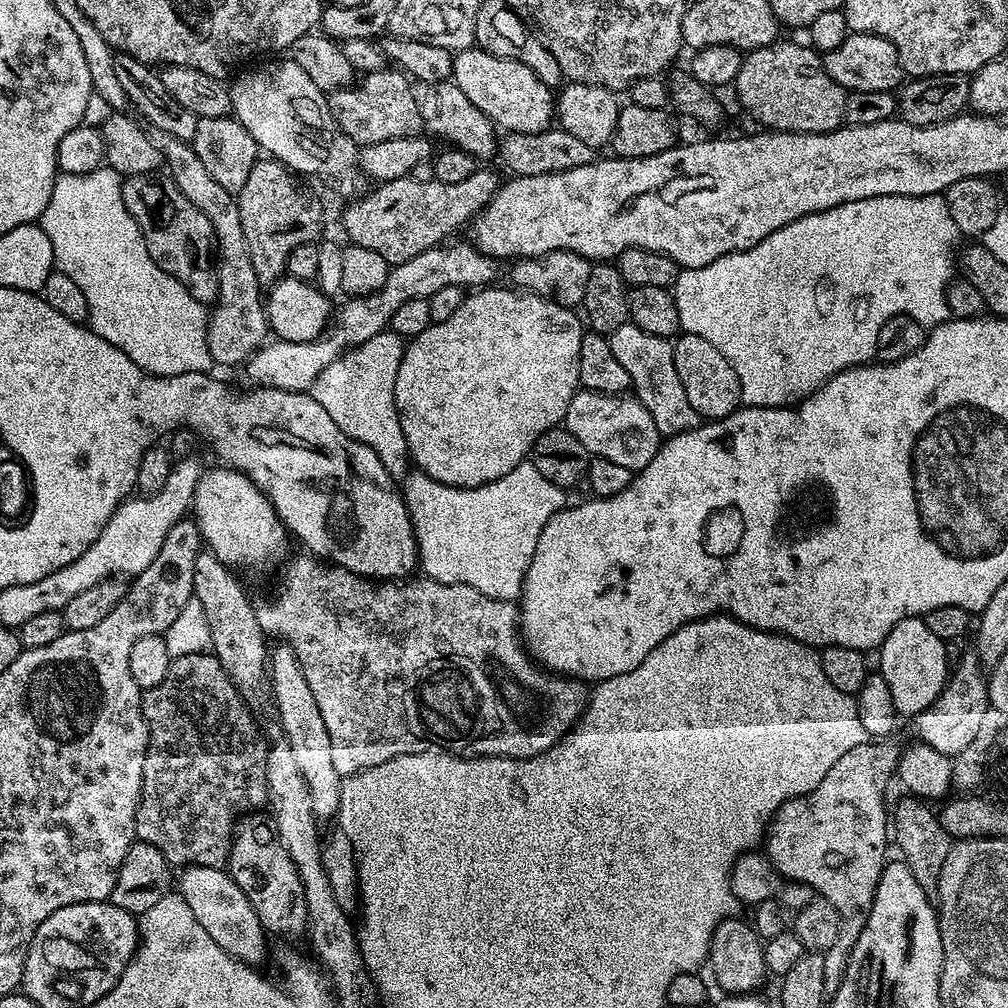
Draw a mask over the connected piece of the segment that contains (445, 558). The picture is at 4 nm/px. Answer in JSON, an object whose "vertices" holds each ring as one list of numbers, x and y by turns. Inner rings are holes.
{"vertices":[[531,462,514,466,510,474,473,488,446,486,425,475,421,475,419,479,420,492,403,493,404,505,408,508,416,535,419,571,427,579,437,580,440,584,474,586,474,590,490,598,515,601,524,591,526,570,532,564,534,550,546,522,550,522,552,515,565,507,565,489,542,478,542,474,538,474,538,466]]}

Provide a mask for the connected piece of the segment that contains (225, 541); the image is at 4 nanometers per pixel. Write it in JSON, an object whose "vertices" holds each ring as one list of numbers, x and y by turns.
{"vertices":[[227,466,219,467,209,467,205,470,200,476,198,490,194,490,190,512,200,527,201,541,221,562,233,570,245,568,248,572,264,572,267,568,274,567,276,563,279,565,289,555,288,540,290,541,290,533,278,518,272,503,268,501,268,495,246,474]]}

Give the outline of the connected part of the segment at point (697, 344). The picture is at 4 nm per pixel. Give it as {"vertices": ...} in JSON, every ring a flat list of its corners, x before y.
{"vertices":[[685,332,675,337,672,353,674,370,678,370,682,390,686,390,686,398,690,401,690,406,694,406,694,410,701,418,705,421,720,420,741,407,738,374,734,374,734,366,726,362,722,350,706,342,706,338,698,338,698,334]]}

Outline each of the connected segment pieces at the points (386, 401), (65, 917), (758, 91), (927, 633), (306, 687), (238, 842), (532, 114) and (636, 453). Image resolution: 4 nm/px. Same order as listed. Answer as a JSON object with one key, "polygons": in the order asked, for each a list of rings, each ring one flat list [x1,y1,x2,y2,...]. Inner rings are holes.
{"polygons":[[[385,330,374,334,357,348,350,348,338,357,312,383,310,394,334,418,342,434,350,434,358,442,370,446,384,464,402,462,407,459,406,434,402,434,402,422,396,409,394,382,398,374,400,359,404,353,405,337]],[[95,900,85,904,75,904,74,906,62,906,50,914,51,920,56,920,52,928,56,928,56,936,64,936,64,964,68,968,60,968,60,972,76,972,76,976,88,976,88,992,96,992,96,1000,105,996,108,991,118,982,118,978,126,970,128,963,132,961,132,956,136,953,138,943,138,920,135,915,111,902]],[[773,42,764,48,754,48,739,61,734,89,740,104,754,119,768,130,777,132,835,132,845,123,844,111,848,92,830,74,826,74,823,59,811,46]],[[918,616,900,620,898,626,894,626,894,630,890,630,890,634,886,634,886,638,880,643,878,649,880,654,880,671,878,675,886,678,886,686,890,686,890,694,894,698,894,706,901,717,916,717,920,712,925,712,940,697,944,685,950,679,948,648,949,645,946,641,938,638,938,634,933,634,930,626,926,626,924,619]],[[283,642,277,643,275,645,277,648,273,647,268,654,267,670,268,670,268,682,270,685,270,696,274,701,274,708,276,704,276,712,280,715,280,728,282,731,283,739,288,741,290,750,294,750,294,758,298,761,298,770,302,770,302,776,306,778,306,786,310,790,310,802,312,803,312,813,316,815,317,821,324,822,337,815,340,810,340,785,342,783,342,777,338,774,338,770,334,770,334,757,330,751,330,734,326,734,326,722,322,722,322,714,318,710,318,702,314,702,314,694,310,691,310,682,306,682,306,674,302,674,302,666,298,662,298,654,294,654,294,650,290,645]],[[260,814,240,817,232,833,232,848,228,851,226,871,240,887,242,894,250,898,250,904,269,933,303,937,308,927,304,887,294,862,290,860,290,854,276,835,275,827,265,817,264,820]],[[473,46,455,53,451,79,458,86,458,90,462,90,462,94,466,94,466,98,470,98,470,102,474,102,474,106,478,106,478,110,482,110,482,114,491,118,497,129,503,130,505,133,538,134,553,127,556,114,556,96,553,89,548,88,546,82,542,82,538,78,538,74,534,74,534,70,530,70,530,66,526,66,522,62,495,56,482,51,478,46]],[[578,390,574,398,570,398,570,406,566,406,562,424,570,434,574,434,574,438,578,438,578,442,582,442,582,446,586,446,589,454,619,462,633,474,647,466,662,443,658,426,654,426,654,418,650,418,650,410,646,410,646,406,642,406,642,402,632,394,611,396]]]}

